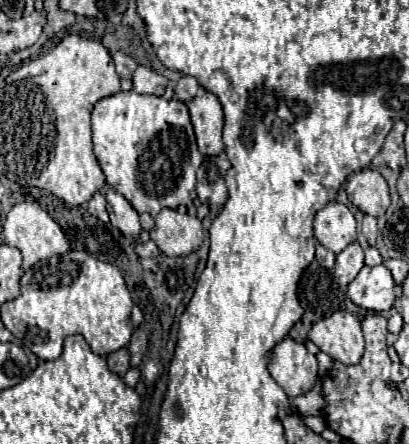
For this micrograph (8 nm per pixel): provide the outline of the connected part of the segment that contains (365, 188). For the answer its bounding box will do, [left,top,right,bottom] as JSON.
[345,168,391,218]

